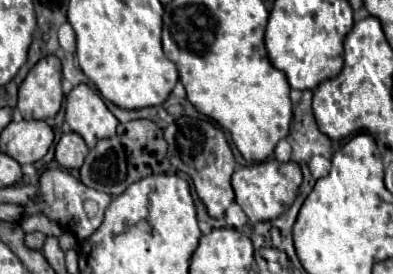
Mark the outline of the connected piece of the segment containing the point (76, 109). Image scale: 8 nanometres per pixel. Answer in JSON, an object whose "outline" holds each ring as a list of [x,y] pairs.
{"outline":[[[86,83],[76,85],[66,95],[66,123],[88,143],[88,147],[116,135],[118,127],[118,119],[110,113],[98,91]]]}

